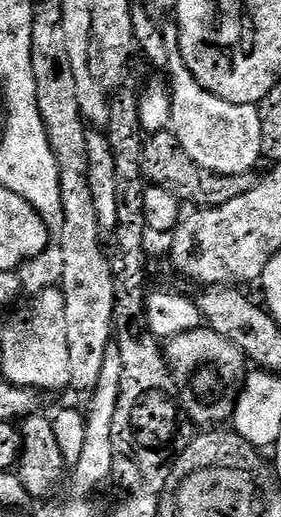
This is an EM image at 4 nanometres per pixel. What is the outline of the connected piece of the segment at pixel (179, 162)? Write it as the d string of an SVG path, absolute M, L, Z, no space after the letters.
M173 130L152 133L143 144L143 177L150 185L163 186L179 199L180 203L192 202L195 208L210 208L229 204L237 196L248 194L255 187L257 178L254 173L241 175L221 175L195 163L182 148Z

